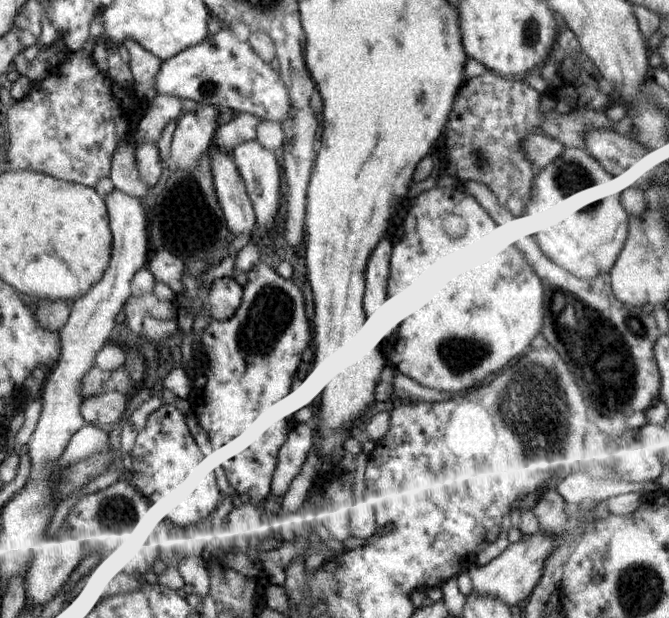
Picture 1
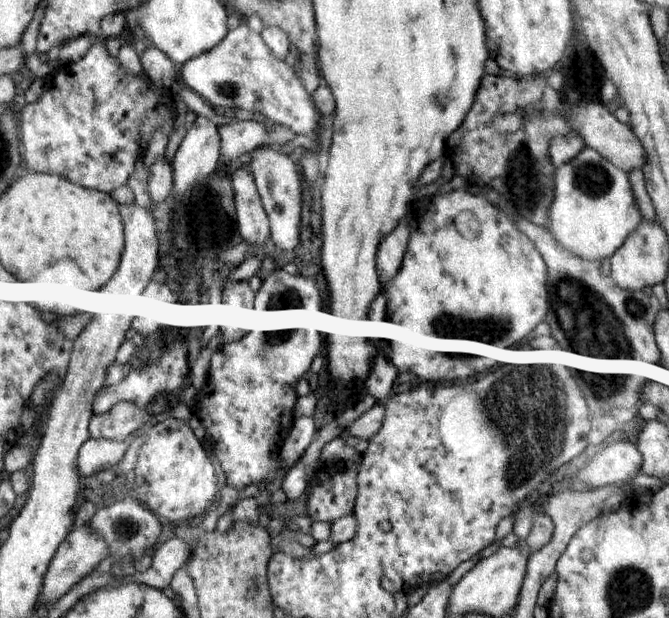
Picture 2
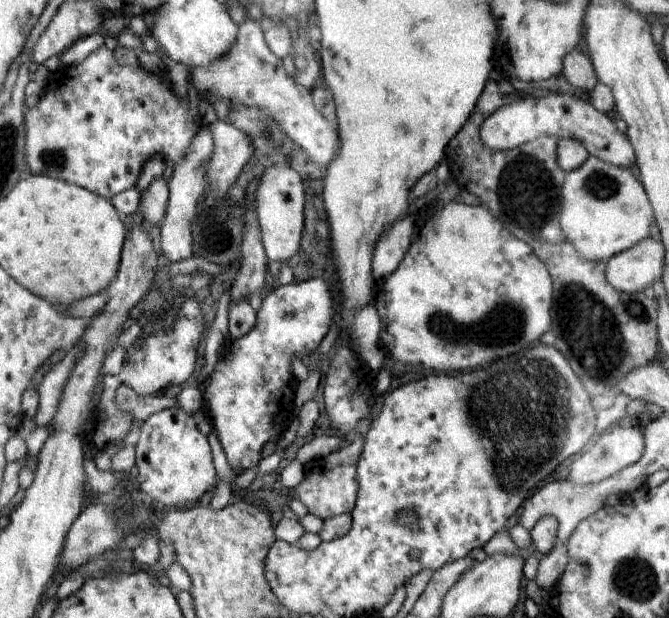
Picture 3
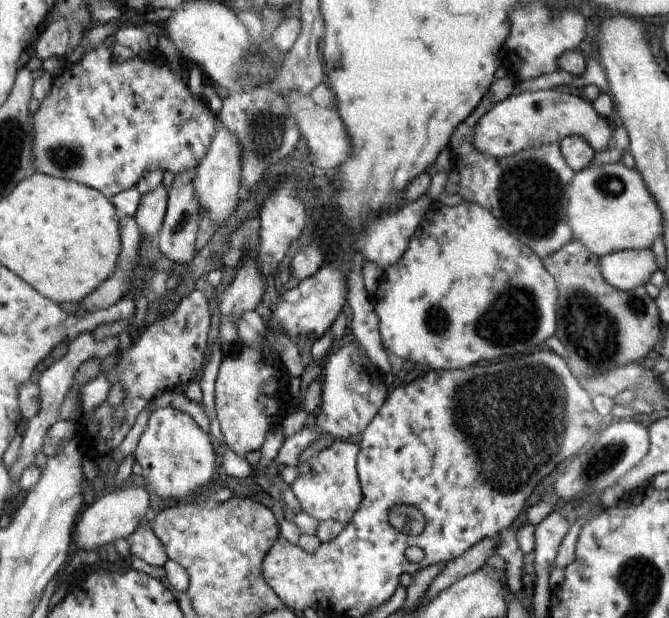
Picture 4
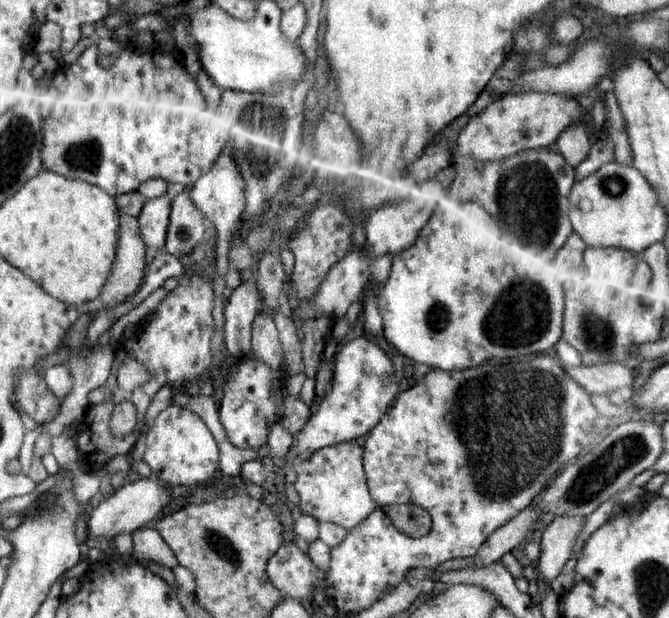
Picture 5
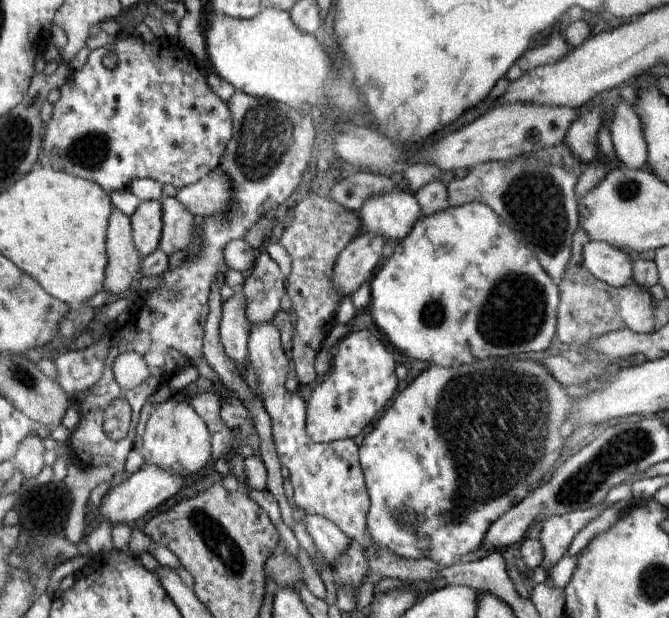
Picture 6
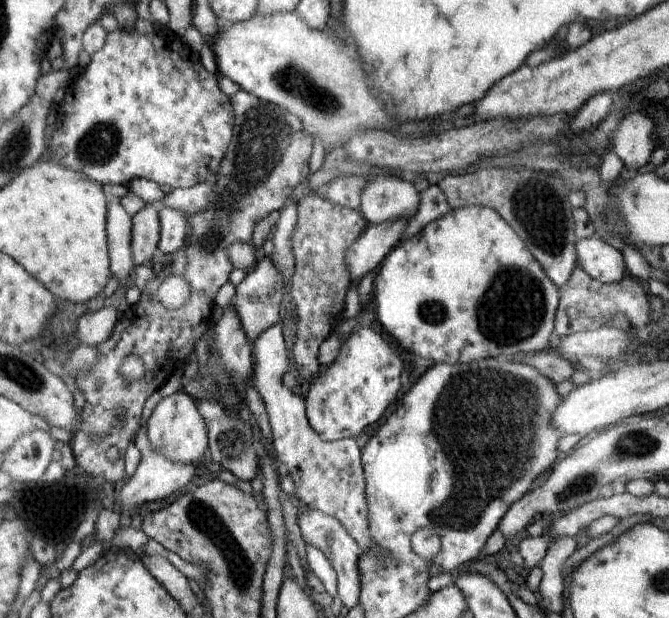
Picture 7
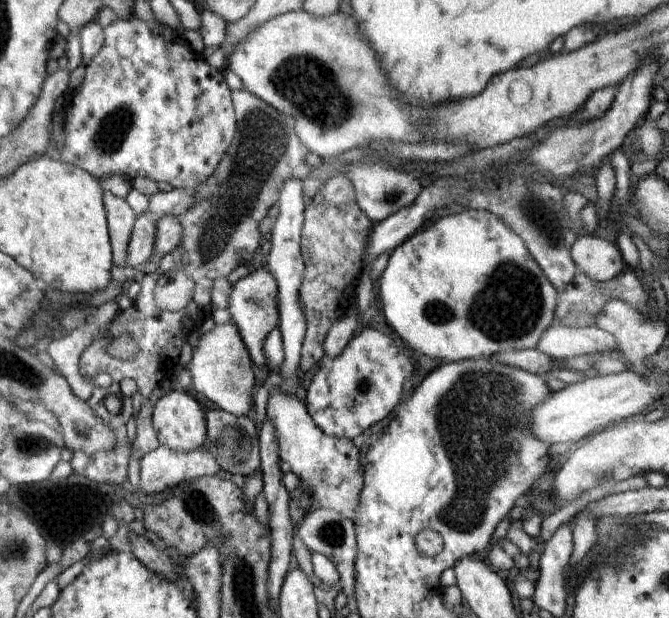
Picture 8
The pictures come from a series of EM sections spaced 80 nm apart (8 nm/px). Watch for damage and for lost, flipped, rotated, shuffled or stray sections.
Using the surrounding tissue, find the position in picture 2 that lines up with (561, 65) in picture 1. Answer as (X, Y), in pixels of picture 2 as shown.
(570, 62)

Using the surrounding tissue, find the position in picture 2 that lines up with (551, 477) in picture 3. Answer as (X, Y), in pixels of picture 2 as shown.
(550, 484)

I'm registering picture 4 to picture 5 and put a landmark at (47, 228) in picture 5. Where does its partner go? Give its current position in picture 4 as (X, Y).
(42, 226)

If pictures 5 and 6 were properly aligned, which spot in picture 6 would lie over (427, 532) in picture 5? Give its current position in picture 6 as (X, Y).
(422, 530)

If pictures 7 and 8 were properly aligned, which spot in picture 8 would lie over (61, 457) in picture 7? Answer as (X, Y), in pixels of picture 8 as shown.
(61, 457)

